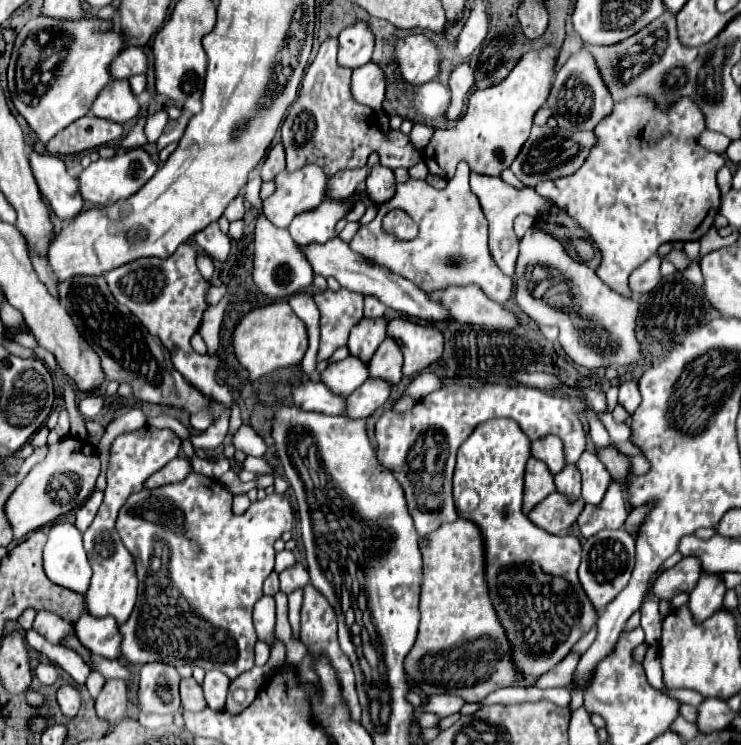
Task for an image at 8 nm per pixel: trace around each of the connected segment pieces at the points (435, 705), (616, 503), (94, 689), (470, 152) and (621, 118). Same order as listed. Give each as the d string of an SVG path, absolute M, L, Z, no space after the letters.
M435 694L435 696L427 696L423 708L425 708L425 712L435 712L441 718L445 718L445 716L451 716L451 714L459 712L463 704L465 704L465 700L459 698L459 696L451 696L451 694L439 696L439 694Z
M611 482L601 504L597 506L587 504L581 516L577 518L577 524L581 534L589 538L603 528L611 530L621 528L625 524L625 518L627 518L627 492L621 484Z
M91 670L91 674L89 674L89 678L87 678L87 690L91 692L91 696L95 698L95 694L99 694L99 690L101 690L101 686L103 686L103 682L105 682L105 678L97 672L97 670Z
M543 46L537 52L523 54L523 58L515 64L515 70L511 70L501 84L489 86L485 90L475 90L471 94L465 114L461 113L465 96L475 84L475 70L469 64L457 64L449 74L449 88L453 98L446 116L458 119L461 115L461 118L453 128L435 130L431 142L425 148L425 164L429 166L429 172L449 180L455 172L457 162L467 160L473 172L499 176L499 172L515 160L515 154L519 154L523 142L529 138L533 114L545 104L549 96L551 82L557 72L557 58L559 48L555 46Z
M635 94L635 96L623 98L623 100L615 102L613 112L611 112L609 116L605 116L605 118L595 126L593 132L595 132L597 142L593 144L593 148L591 148L589 156L585 158L583 166L581 166L575 174L571 174L571 176L557 178L557 180L545 180L545 182L539 182L539 184L535 186L535 192L537 192L539 196L549 198L549 200L551 200L553 204L557 204L557 208L563 210L581 230L587 232L589 240L591 240L591 242L599 248L599 252L601 252L601 262L599 262L595 274L597 274L611 290L619 292L619 294L625 296L625 298L633 298L633 292L631 292L631 288L629 288L629 284L627 284L629 274L631 274L637 266L641 266L647 258L651 258L653 254L657 254L657 248L659 248L663 242L673 242L673 240L681 240L681 242L699 240L699 238L703 238L703 236L707 234L707 230L713 226L713 220L715 220L715 216L717 216L717 212L719 212L719 198L721 198L721 192L719 192L717 182L715 182L715 174L717 174L717 170L719 170L721 166L725 166L725 158L723 158L721 154L709 152L707 148L703 148L703 146L697 142L699 134L705 129L705 120L701 110L697 104L688 97L677 98L677 100L669 102L669 104L661 104L661 102L657 102L657 100L655 100L653 96L649 96L649 94Z

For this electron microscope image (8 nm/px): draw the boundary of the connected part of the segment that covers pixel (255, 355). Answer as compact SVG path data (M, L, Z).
M277 300L243 314L233 328L231 342L239 364L247 368L249 378L255 380L277 368L299 364L307 350L307 332L304 323L296 316L289 303Z

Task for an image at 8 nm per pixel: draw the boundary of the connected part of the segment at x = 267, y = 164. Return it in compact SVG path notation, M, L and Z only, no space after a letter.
M277 142L265 156L265 162L261 166L261 178L263 180L273 180L279 170L285 170L285 148L283 142Z

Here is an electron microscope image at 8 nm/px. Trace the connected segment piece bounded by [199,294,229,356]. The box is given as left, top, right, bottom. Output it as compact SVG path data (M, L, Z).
M226 294L218 304L209 306L207 312L205 312L205 316L203 316L199 334L203 336L203 340L205 340L205 344L207 344L209 356L215 356L217 350L219 350L219 328L221 328L221 320L223 320L225 306L227 306L228 303L229 295Z

